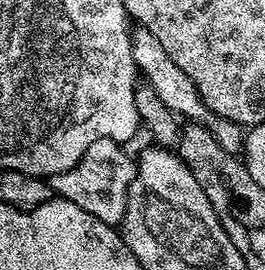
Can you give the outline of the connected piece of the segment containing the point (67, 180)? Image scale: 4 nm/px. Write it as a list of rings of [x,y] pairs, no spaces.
[[[98,138],[98,142],[90,142],[79,162],[70,166],[70,170],[51,177],[50,183],[59,199],[82,206],[82,210],[86,210],[86,214],[94,214],[98,222],[116,226],[123,221],[128,191],[136,177],[136,166],[137,161],[124,151],[123,144],[110,138]]]

